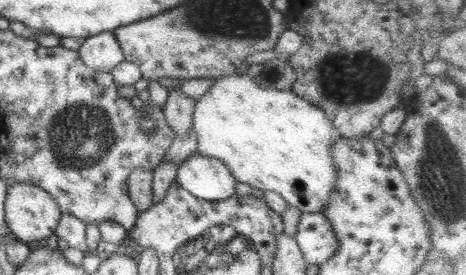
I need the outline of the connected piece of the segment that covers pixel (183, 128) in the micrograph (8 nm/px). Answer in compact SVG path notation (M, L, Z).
M171 89L162 110L176 136L188 135L193 129L193 113L196 100L180 93L178 89Z

